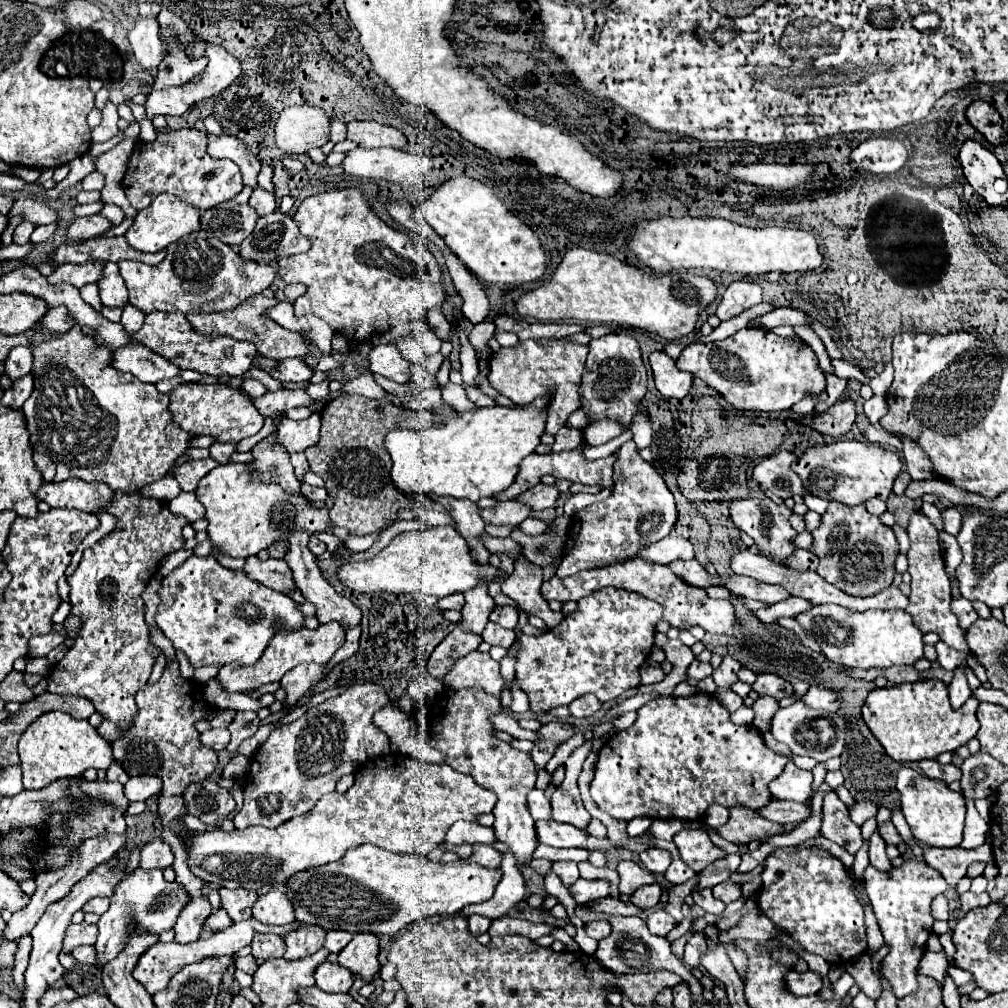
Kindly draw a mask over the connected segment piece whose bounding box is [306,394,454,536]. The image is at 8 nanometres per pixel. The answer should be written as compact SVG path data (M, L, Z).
M344 394L322 408L322 428L320 442L306 450L310 470L318 474L326 484L330 496L334 496L334 506L330 508L330 520L336 526L346 528L352 536L376 534L394 520L418 520L424 528L454 526L448 510L430 500L426 494L404 494L400 492L392 478L392 460L384 448L384 438L390 430L408 428L422 430L432 424L432 414L428 410L408 410L384 400L370 400L356 394Z

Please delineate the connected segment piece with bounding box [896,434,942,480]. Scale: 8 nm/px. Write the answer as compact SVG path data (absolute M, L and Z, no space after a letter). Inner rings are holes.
M896 434L898 438L900 438L900 442L904 444L904 460L906 462L907 469L906 471L914 478L914 480L942 480L940 476L936 476L936 472L934 472L934 466L932 466L932 462L930 462L930 458L928 458L928 454L912 440L912 438L906 438L906 436L900 436L900 434Z

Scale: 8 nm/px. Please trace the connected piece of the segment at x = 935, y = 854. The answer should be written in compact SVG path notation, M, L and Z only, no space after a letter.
M982 844L974 850L964 850L964 848L932 848L926 846L924 850L924 860L932 866L938 868L948 882L948 886L956 888L960 878L966 876L966 868L974 860L992 860L992 848L990 844Z

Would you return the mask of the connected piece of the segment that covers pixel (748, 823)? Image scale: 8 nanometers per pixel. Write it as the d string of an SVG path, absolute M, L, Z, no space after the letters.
M732 808L730 820L716 828L716 832L732 842L732 844L750 844L750 842L762 842L776 834L786 834L784 826L776 826L774 822L762 818L758 812L750 812L748 808Z

